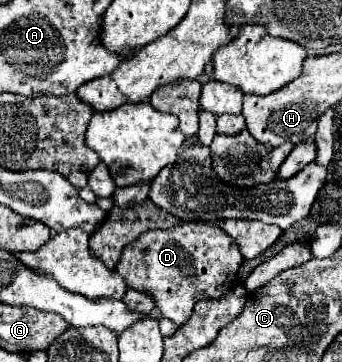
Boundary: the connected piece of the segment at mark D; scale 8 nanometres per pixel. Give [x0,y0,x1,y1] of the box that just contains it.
[116,221,244,325]

